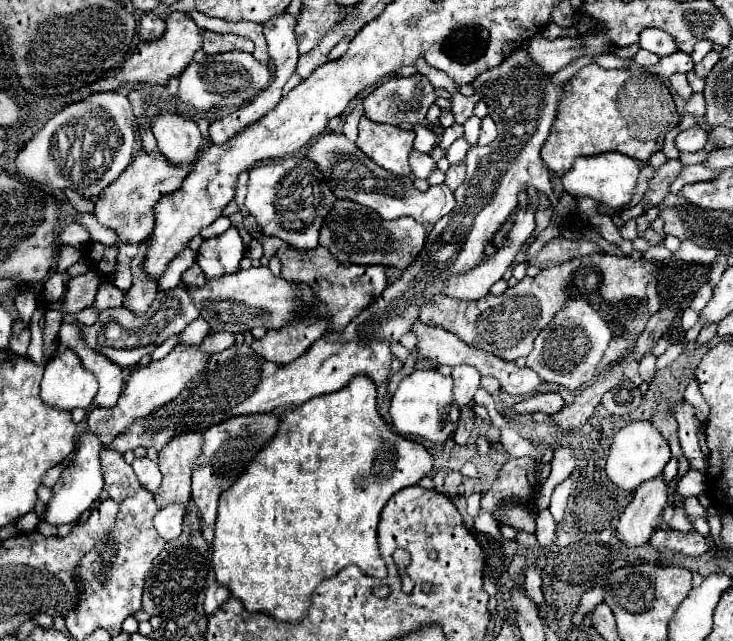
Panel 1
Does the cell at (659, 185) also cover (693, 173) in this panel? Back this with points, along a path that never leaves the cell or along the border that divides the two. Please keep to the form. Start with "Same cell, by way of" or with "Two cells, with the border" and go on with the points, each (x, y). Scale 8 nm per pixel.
Two cells, with the border (670, 192), (669, 185), (671, 185), (671, 183), (675, 180), (675, 177), (677, 177), (677, 175), (681, 172), (681, 169), (683, 169), (684, 167)

